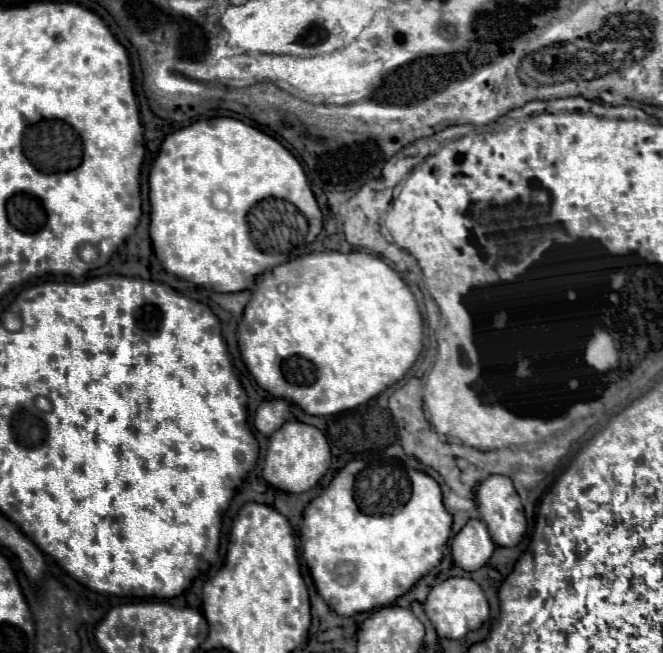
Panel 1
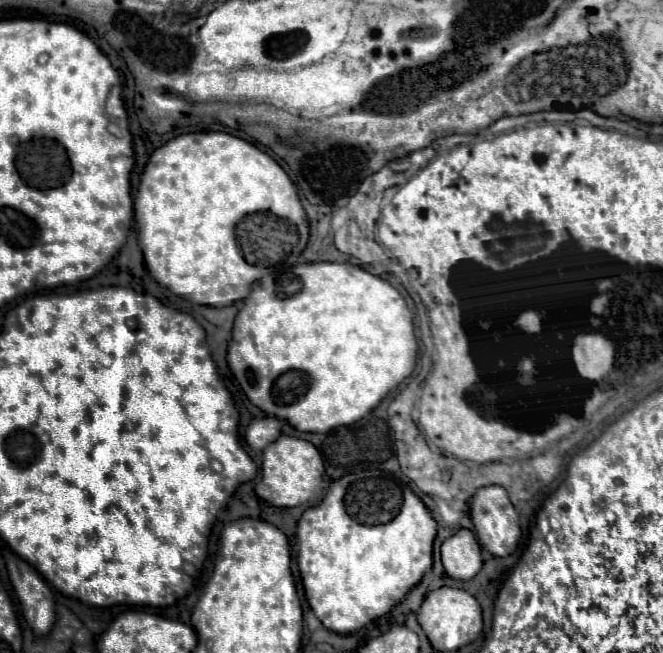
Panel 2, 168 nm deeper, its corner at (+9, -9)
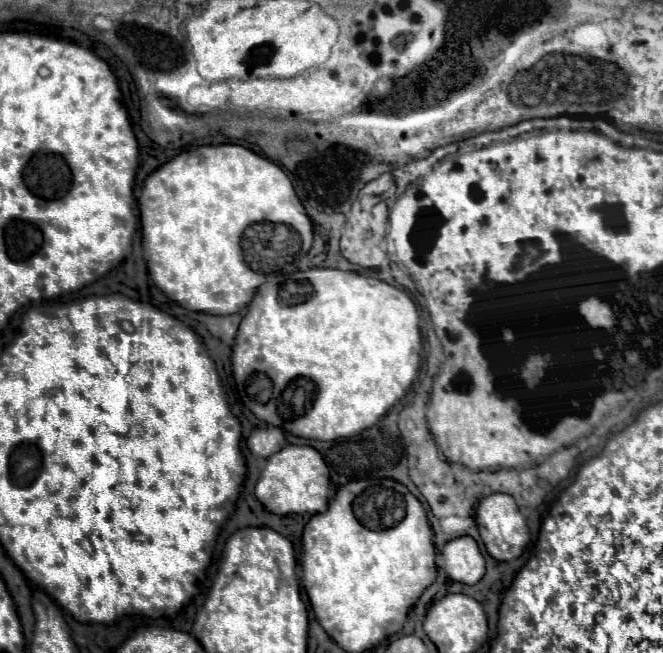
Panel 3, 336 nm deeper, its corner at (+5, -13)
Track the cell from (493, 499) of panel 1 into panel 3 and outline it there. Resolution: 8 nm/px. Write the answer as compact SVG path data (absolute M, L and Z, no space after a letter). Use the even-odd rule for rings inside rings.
M489 494L485 496L475 512L475 522L481 534L481 540L487 548L487 552L499 560L499 562L507 562L507 560L515 560L523 554L527 542L529 542L529 528L525 522L525 516L519 512L515 500L509 494ZM501 544L507 544L507 550L501 550Z

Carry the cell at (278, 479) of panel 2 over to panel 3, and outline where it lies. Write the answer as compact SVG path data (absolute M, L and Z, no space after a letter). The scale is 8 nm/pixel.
M287 444L275 452L255 486L257 500L273 514L319 514L327 510L329 494L329 468L323 462L321 454L311 446L293 446Z

